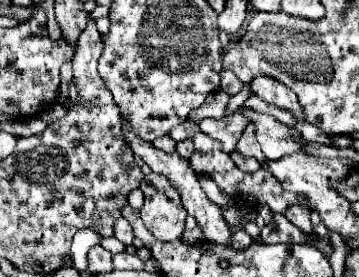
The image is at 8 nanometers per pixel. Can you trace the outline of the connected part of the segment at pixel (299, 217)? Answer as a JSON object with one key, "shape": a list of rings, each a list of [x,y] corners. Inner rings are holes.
{"shape":[[[293,205],[291,209],[285,211],[285,217],[287,217],[295,227],[299,227],[299,229],[305,231],[305,233],[311,233],[311,231],[313,231],[311,221],[309,221],[309,215],[311,215],[311,211],[309,211],[307,207],[303,207],[303,205]]]}

